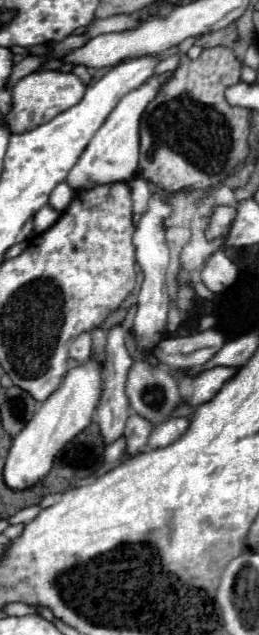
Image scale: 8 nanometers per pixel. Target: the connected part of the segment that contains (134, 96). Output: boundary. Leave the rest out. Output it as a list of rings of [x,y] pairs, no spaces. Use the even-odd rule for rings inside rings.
[[[173,71],[155,73],[139,89],[133,89],[117,103],[117,107],[111,111],[107,121],[101,125],[101,129],[95,133],[95,137],[89,141],[89,145],[83,151],[83,155],[79,157],[77,165],[67,175],[67,183],[73,189],[83,189],[83,187],[113,183],[113,181],[131,181],[131,177],[135,175],[135,169],[139,165],[139,121],[141,121],[143,109],[157,97],[159,89],[171,77],[173,77]]]

